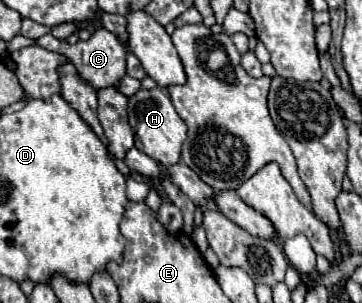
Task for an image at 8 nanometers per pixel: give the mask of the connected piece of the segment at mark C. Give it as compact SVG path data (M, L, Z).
M99 27L87 41L77 41L75 45L69 45L69 43L63 43L63 41L57 41L51 33L43 35L41 39L37 39L37 45L49 49L49 51L61 51L63 55L67 55L71 59L71 63L77 67L79 75L85 77L85 81L95 87L95 89L101 89L101 87L117 87L121 77L125 75L125 47L121 45L121 41L117 39L117 35L113 35L111 31Z

